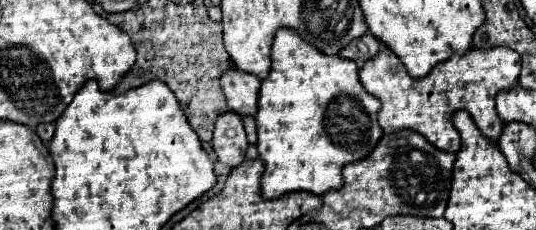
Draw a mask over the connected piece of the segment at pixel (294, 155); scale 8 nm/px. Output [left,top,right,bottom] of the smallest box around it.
[255,29,383,199]

